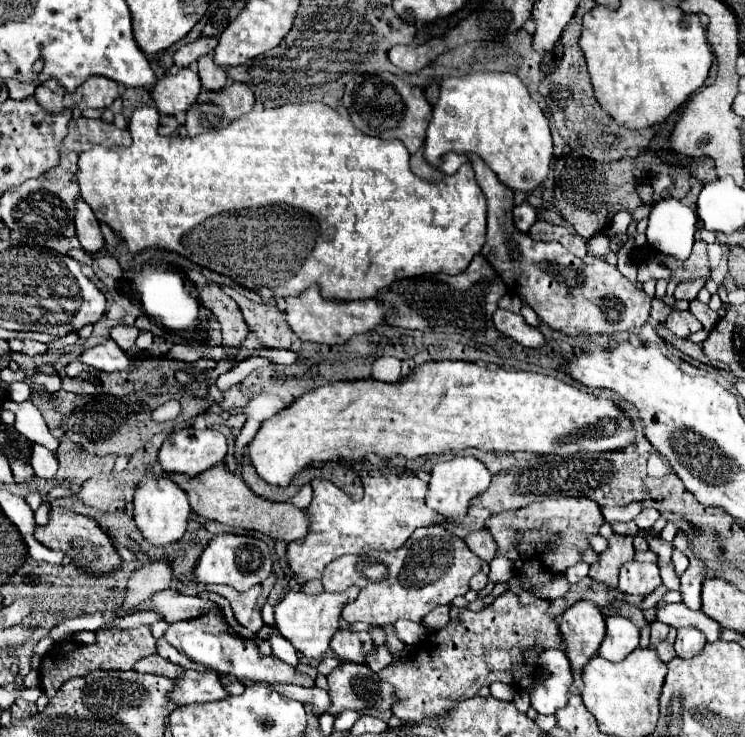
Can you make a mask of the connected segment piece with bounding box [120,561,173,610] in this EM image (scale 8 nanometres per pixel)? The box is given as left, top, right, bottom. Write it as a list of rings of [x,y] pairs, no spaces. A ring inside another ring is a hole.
[[[153,561],[153,563],[147,563],[135,569],[129,577],[129,594],[120,609],[127,610],[137,607],[147,597],[151,597],[155,591],[171,587],[171,581],[173,581],[171,567],[161,561]]]

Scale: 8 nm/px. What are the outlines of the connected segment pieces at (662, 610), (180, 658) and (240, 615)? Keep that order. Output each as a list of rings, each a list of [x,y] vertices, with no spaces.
[[[669,603],[657,609],[657,621],[671,625],[671,627],[695,627],[705,633],[709,643],[715,643],[719,639],[719,625],[711,617],[707,617],[703,611],[691,611],[683,603]]]
[[[157,639],[157,651],[159,651],[159,655],[163,657],[163,659],[167,659],[167,661],[171,661],[171,663],[177,663],[177,665],[183,665],[183,667],[187,667],[187,665],[191,665],[189,669],[207,669],[207,667],[201,667],[201,665],[195,665],[189,657],[185,657],[183,653],[179,653],[175,647],[171,647],[165,639]]]
[[[209,585],[209,591],[219,593],[231,603],[233,615],[239,621],[239,625],[247,627],[249,631],[257,633],[263,627],[261,619],[261,607],[259,607],[259,597],[263,593],[263,585],[255,585],[253,589],[245,593],[237,593],[235,589],[229,589],[227,585]]]

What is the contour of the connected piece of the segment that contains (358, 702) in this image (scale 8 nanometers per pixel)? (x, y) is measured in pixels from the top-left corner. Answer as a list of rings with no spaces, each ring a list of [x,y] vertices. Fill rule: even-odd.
[[[343,661],[327,675],[327,683],[335,715],[345,709],[383,713],[389,711],[395,701],[393,689],[379,681],[377,673],[373,673],[367,665],[353,665]]]

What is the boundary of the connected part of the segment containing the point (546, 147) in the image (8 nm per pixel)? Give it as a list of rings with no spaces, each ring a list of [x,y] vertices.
[[[447,69],[427,127],[425,161],[437,167],[441,163],[441,155],[449,151],[473,151],[497,173],[497,177],[501,177],[501,183],[515,191],[533,191],[549,173],[553,155],[549,121],[517,75],[459,75],[455,69]]]

